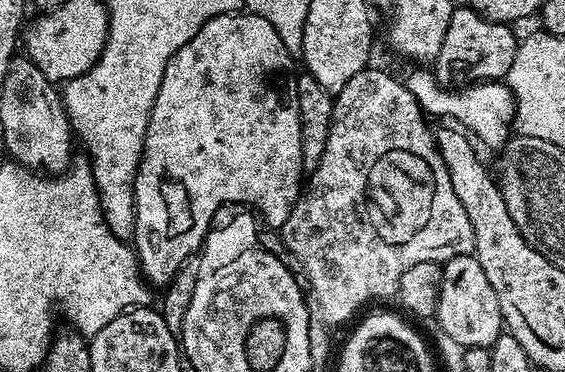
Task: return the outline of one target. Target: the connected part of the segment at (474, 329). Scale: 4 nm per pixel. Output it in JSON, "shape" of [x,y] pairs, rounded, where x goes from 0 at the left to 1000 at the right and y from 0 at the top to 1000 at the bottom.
{"shape":[[[841,680],[805,683],[795,704],[784,707],[784,718],[786,750],[779,766],[770,874],[779,874],[781,892],[796,917],[809,919],[814,935],[832,930],[869,935],[894,884],[894,874],[881,796],[874,774],[867,774],[867,753],[860,731],[853,731],[853,710],[846,710]]]}

